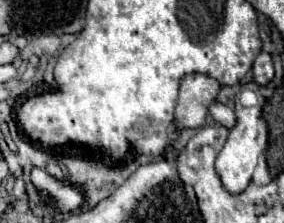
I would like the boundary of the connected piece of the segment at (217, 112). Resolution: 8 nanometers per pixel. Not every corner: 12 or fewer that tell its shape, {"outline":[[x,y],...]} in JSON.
{"outline":[[220,101],[210,105],[210,115],[226,129],[236,125],[234,109]]}

